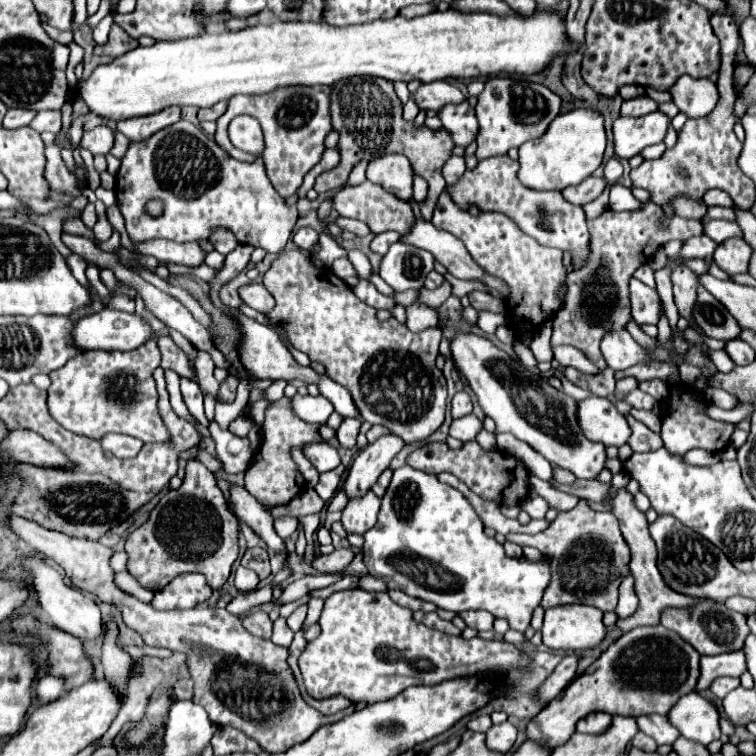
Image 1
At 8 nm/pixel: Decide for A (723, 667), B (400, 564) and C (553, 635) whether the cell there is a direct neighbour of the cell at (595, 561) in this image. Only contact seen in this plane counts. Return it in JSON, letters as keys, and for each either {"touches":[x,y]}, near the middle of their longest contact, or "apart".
{"A":"apart","B":{"touches":[549,580]},"C":{"touches":[577,603]}}

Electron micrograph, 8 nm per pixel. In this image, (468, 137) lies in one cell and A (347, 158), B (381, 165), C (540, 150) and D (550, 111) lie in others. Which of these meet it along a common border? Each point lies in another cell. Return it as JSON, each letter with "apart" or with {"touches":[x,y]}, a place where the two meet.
{"A":{"touches":[449,135]},"B":"apart","C":"apart","D":{"touches":[477,123]}}

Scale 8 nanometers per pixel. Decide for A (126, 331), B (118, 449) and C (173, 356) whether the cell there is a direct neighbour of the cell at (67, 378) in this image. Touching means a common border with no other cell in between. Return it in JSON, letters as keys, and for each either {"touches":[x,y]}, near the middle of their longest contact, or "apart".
{"A":{"touches":[116,350]},"B":{"touches":[122,433]},"C":{"touches":[159,351]}}

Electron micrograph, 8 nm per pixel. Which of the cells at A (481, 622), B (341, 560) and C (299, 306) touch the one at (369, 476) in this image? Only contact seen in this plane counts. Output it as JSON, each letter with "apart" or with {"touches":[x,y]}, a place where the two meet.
{"A":"apart","B":"apart","C":{"touches":[398,435]}}

